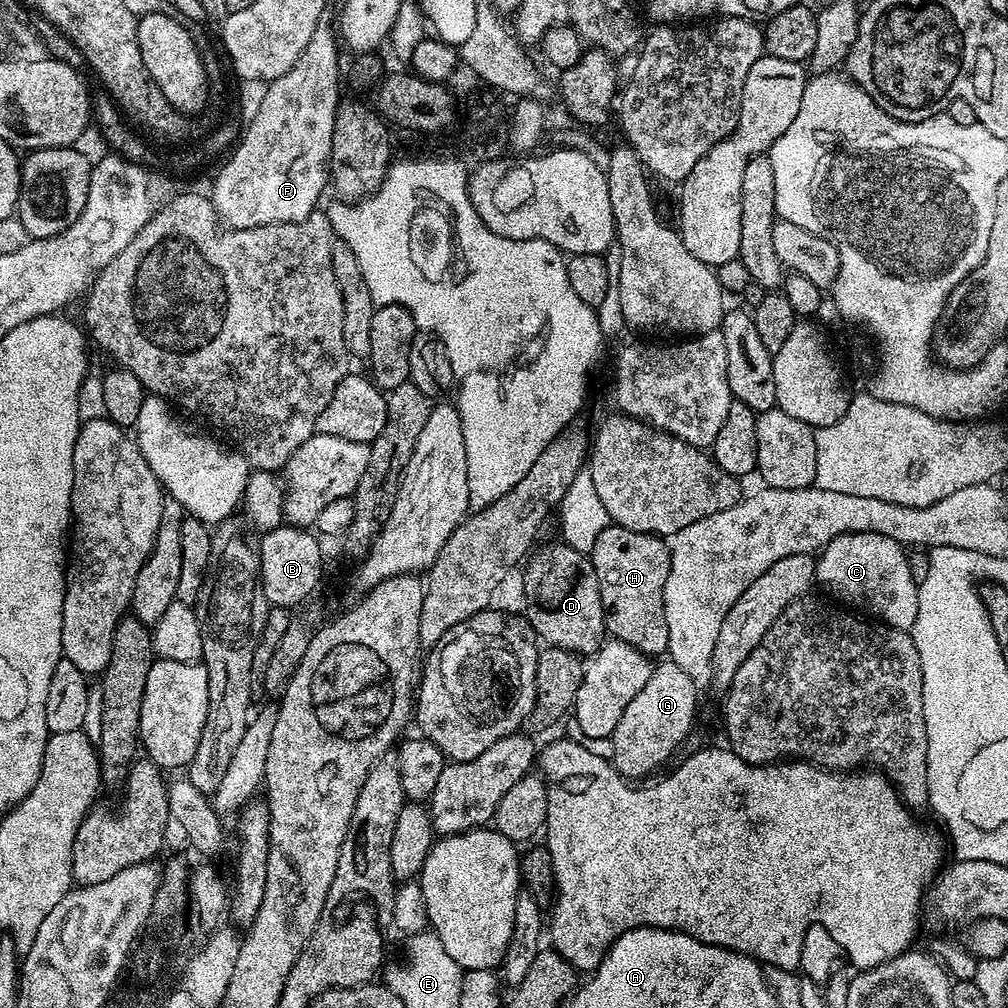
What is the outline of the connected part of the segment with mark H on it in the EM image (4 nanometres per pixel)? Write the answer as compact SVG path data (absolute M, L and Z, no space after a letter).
M613 523L598 534L590 553L602 594L605 633L645 652L649 658L663 657L668 650L670 630L666 626L664 591L671 557L672 549L665 537L626 530Z

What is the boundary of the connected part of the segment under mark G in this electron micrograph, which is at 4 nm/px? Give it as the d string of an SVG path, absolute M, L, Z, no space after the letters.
M664 658L653 667L646 686L634 694L610 737L610 759L621 776L636 782L639 776L648 776L655 768L669 763L676 747L687 739L697 719L696 692L698 685L674 661Z

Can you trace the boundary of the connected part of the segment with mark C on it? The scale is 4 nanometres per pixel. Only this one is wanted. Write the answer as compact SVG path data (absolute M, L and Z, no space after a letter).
M847 532L820 549L815 562L815 583L833 592L841 605L891 628L911 632L918 618L918 585L910 578L905 545L886 538L886 534Z

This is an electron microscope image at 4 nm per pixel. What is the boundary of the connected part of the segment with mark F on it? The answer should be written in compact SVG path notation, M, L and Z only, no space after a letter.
M325 18L314 26L314 35L306 42L306 50L298 56L298 62L278 79L271 81L252 116L243 129L238 143L231 149L228 161L220 168L212 184L210 199L219 223L228 228L253 228L282 222L305 220L317 211L320 195L330 184L330 161L336 111L342 103L340 96L340 50L338 32L333 21Z

